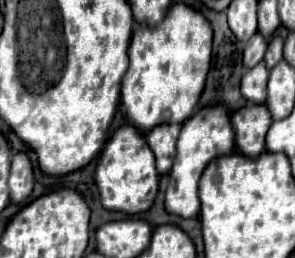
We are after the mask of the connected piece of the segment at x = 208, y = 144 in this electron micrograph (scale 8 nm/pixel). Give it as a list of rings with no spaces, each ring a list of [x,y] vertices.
[[[214,105],[214,107],[204,107],[200,109],[192,119],[188,119],[182,125],[180,137],[178,137],[178,151],[174,157],[174,165],[170,171],[170,181],[168,181],[168,189],[166,189],[166,211],[184,219],[192,219],[198,217],[200,213],[200,199],[198,199],[198,181],[202,171],[206,169],[206,165],[214,159],[214,157],[222,157],[222,155],[230,155],[234,151],[234,131],[230,125],[230,115],[226,111],[226,107],[222,105]]]

